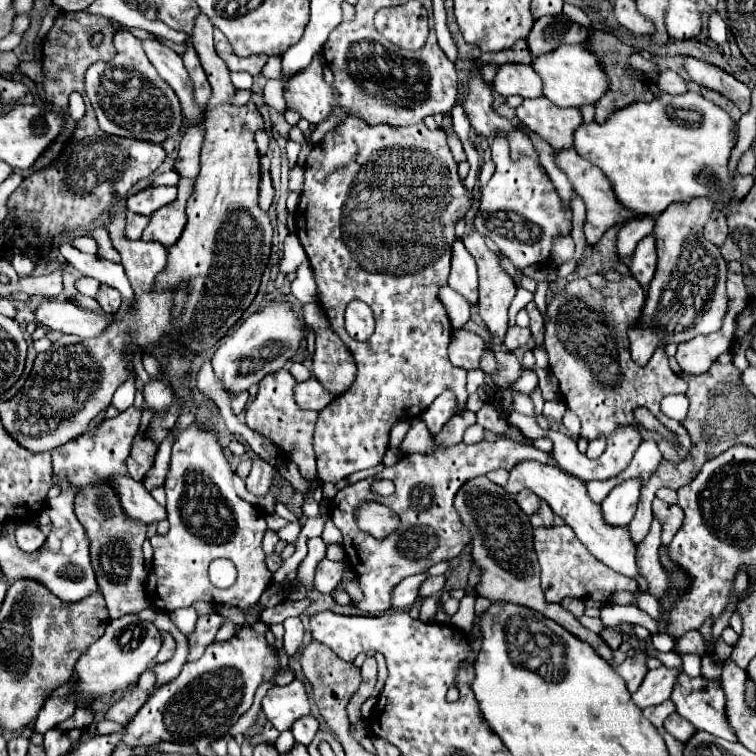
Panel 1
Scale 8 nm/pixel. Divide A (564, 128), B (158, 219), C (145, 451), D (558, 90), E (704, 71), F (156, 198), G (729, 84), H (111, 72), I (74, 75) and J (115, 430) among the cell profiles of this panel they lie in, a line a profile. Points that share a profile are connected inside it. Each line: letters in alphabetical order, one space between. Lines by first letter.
A
B
C
D
E G
F
H
I
J

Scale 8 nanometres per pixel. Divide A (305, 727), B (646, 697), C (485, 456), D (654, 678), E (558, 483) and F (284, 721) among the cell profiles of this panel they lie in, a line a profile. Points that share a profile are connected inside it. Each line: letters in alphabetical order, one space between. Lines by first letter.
A
B D
C
E
F

